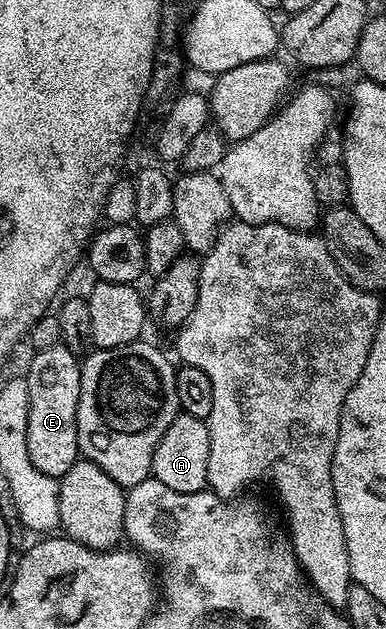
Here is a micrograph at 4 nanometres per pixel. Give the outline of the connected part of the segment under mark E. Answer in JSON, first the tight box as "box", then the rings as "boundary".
{"box":[25,345,81,480],"boundary":[[[69,345],[52,347],[36,352],[29,360],[26,371],[27,425],[25,444],[29,446],[31,461],[47,477],[60,480],[62,475],[75,465],[79,458],[77,449],[77,410],[81,388],[81,363],[73,356],[74,348]]]}

